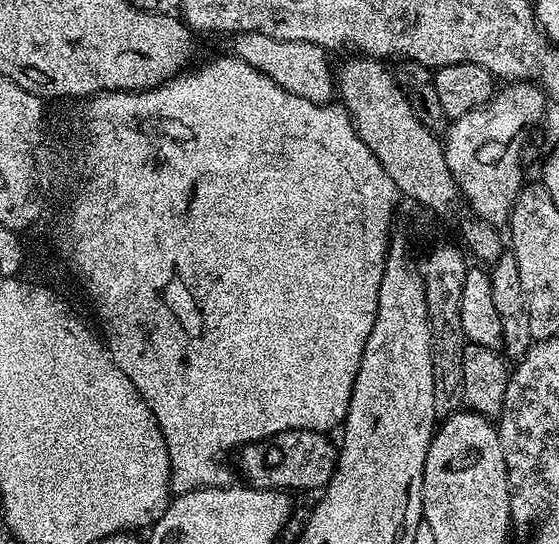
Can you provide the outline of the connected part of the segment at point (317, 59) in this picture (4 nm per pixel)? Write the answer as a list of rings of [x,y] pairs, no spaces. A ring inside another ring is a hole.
[[[240,32],[237,33],[233,37],[234,40],[234,48],[232,48],[233,55],[237,56],[238,59],[243,60],[245,64],[248,66],[255,68],[257,72],[262,72],[268,78],[272,78],[272,82],[276,82],[280,85],[284,90],[288,90],[292,94],[296,94],[300,98],[308,98],[308,102],[312,102],[313,104],[329,104],[331,101],[335,99],[336,96],[336,76],[332,71],[332,64],[330,68],[330,60],[328,57],[327,49],[321,48],[320,46],[316,46],[315,44],[309,44],[308,42],[288,42],[287,40],[273,40],[272,38],[268,38],[264,34],[256,34],[255,32]]]

